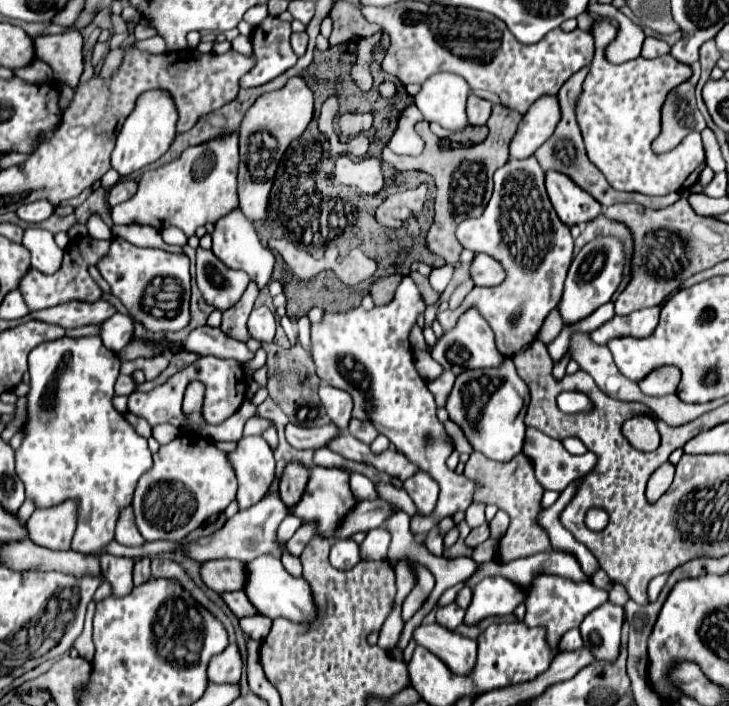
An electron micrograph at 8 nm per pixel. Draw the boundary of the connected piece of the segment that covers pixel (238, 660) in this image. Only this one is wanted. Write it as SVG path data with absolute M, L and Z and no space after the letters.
M231 643L225 651L215 655L209 663L207 675L211 683L235 683L243 673L243 657L237 643Z

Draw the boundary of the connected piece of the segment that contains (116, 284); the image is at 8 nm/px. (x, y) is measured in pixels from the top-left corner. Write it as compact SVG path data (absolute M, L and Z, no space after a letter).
M113 237L111 251L99 261L99 271L103 279L111 285L111 293L121 299L121 303L127 307L129 315L147 327L147 331L179 331L189 323L189 257L185 253L169 253L163 249L143 249L137 245L131 245L129 241L121 237Z

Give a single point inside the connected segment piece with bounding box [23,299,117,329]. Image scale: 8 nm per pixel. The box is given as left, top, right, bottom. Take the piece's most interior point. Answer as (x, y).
(75, 313)

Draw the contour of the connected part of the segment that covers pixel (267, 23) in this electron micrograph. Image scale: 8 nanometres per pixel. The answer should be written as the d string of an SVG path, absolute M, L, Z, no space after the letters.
M277 17L265 19L253 31L251 41L257 65L253 67L251 73L245 74L241 87L263 85L297 63L297 53L291 49L289 37L291 37L291 25L279 21Z

